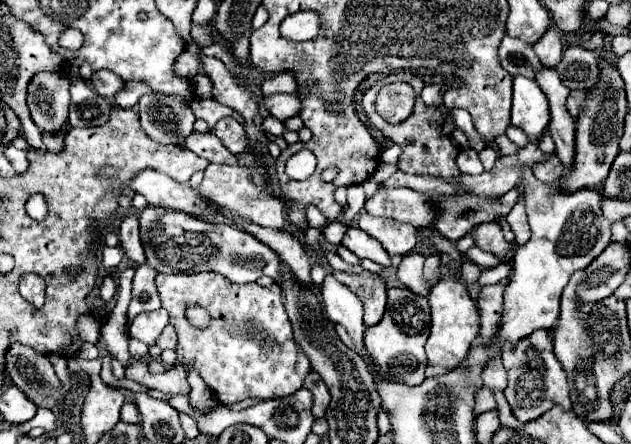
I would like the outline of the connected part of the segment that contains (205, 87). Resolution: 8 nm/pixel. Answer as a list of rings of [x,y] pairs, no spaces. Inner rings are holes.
[[[198,73],[194,79],[192,79],[192,87],[194,87],[194,95],[196,99],[210,99],[212,97],[212,83],[208,81],[208,77],[204,73]]]

